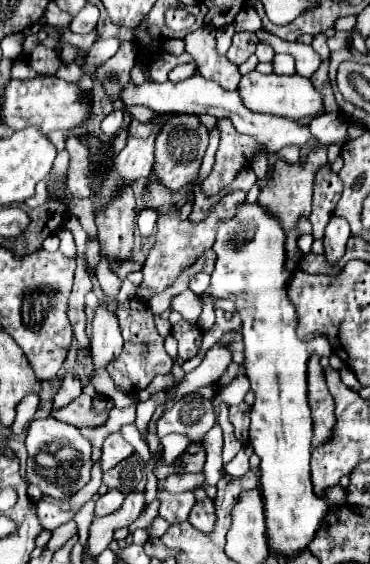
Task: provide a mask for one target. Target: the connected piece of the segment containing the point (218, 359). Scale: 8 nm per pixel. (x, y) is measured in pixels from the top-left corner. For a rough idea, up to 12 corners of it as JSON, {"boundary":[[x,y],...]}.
{"boundary":[[212,345],[202,363],[184,377],[164,412],[200,387],[216,385],[232,355]]}

